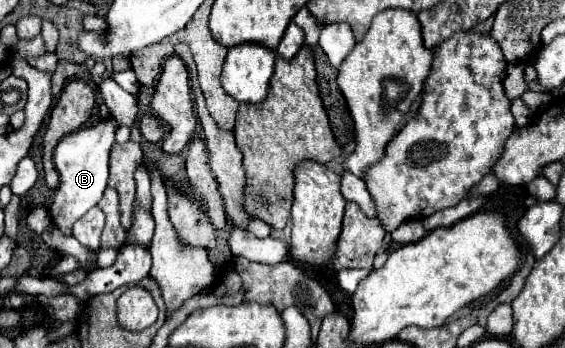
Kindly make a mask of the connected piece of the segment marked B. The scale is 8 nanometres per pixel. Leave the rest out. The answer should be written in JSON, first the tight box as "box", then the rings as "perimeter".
{"box":[49,119,117,237],"perimeter":[[[105,119],[89,129],[79,129],[63,137],[55,149],[53,161],[59,171],[61,183],[59,189],[55,191],[55,199],[49,213],[51,213],[51,223],[65,237],[73,235],[73,223],[81,219],[89,209],[93,209],[103,197],[103,191],[107,187],[107,159],[109,159],[111,145],[115,141],[115,129],[117,123],[113,119]]]}

